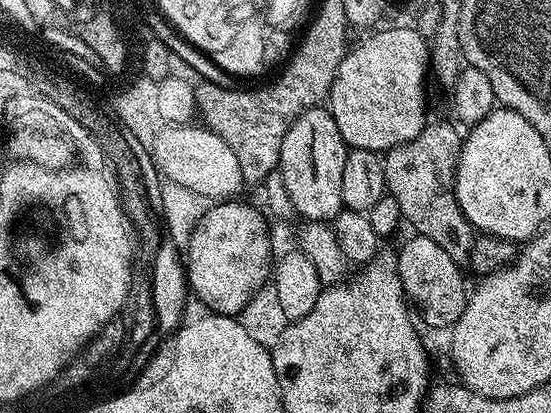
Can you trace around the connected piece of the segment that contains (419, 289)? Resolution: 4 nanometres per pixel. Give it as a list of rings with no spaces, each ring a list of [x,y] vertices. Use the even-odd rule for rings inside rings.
[[[414,234],[409,237],[397,251],[398,273],[402,279],[404,296],[419,307],[427,324],[449,329],[460,319],[467,304],[469,291],[465,289],[462,268],[441,245],[434,244],[424,235]]]

